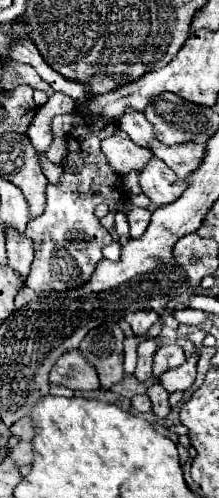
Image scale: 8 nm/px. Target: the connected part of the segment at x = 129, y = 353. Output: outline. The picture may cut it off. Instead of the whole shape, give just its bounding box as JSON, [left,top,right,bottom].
[124,338,140,374]

